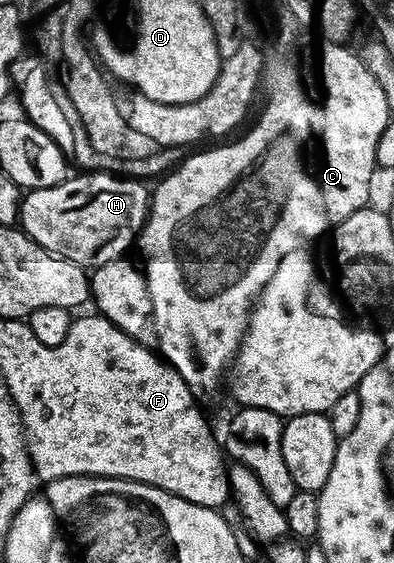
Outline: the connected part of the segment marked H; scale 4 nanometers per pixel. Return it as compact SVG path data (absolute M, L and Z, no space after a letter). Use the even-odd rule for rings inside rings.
M104 173L68 177L60 185L29 190L22 200L20 225L30 239L42 248L63 256L87 269L102 267L108 261L123 258L135 246L150 216L151 192L140 183Z

